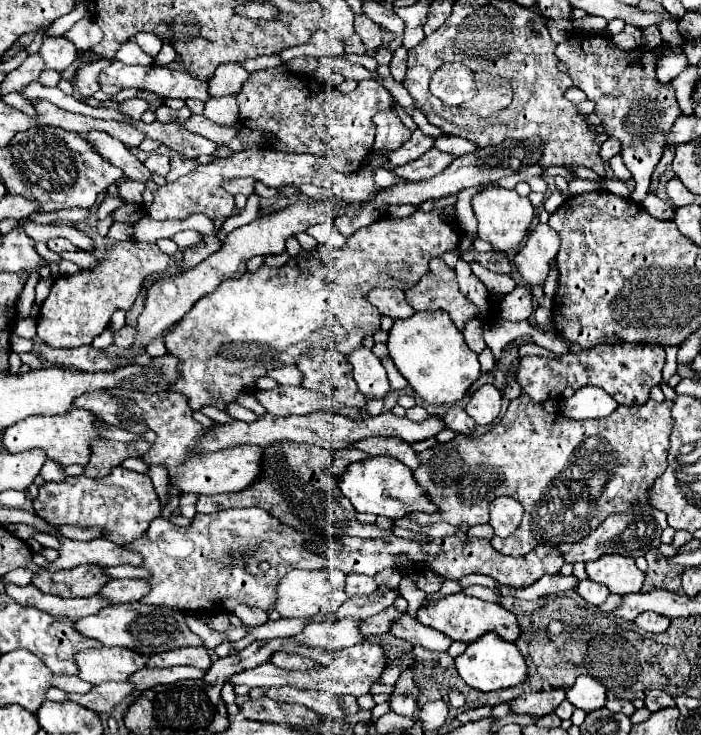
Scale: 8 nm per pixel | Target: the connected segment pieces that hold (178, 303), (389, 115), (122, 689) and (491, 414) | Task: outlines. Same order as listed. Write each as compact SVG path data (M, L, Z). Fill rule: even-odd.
M327 201L317 203L317 205L293 205L289 209L271 213L271 215L263 215L259 219L255 219L249 225L243 225L239 229L235 229L233 233L229 233L229 237L223 241L221 249L213 255L209 255L205 261L201 261L197 267L177 273L177 275L163 275L161 279L153 281L147 287L147 297L145 297L145 309L139 315L139 335L133 343L133 349L143 349L147 343L151 343L157 335L161 335L167 327L171 327L173 323L181 321L187 311L195 305L195 301L199 301L199 297L211 293L213 289L217 289L221 285L223 279L237 279L243 277L243 273L247 271L247 261L255 255L279 255L283 253L283 245L289 237L295 237L297 233L303 233L309 225L315 225L319 221L323 221L327 215Z
M393 111L375 113L373 125L377 129L373 149L381 151L381 153L399 149L399 145L403 145L407 141L407 127L401 123L401 119Z
M125 681L125 683L101 683L85 695L69 693L67 699L75 701L77 705L89 707L95 713L109 713L129 693L133 693L133 685L129 681Z
M483 385L473 393L465 411L477 425L493 425L501 413L501 393L493 385Z

